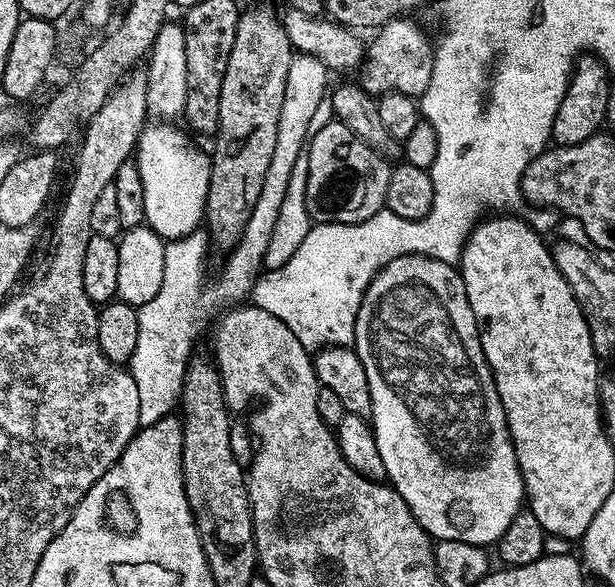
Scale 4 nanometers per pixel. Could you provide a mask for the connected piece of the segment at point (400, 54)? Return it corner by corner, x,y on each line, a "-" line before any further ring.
413,18
389,20
381,28
376,29
373,41
367,44
367,59
360,69
359,83
375,97
386,96
389,92
407,94
420,98
427,86
431,86
433,77
434,41
416,24

